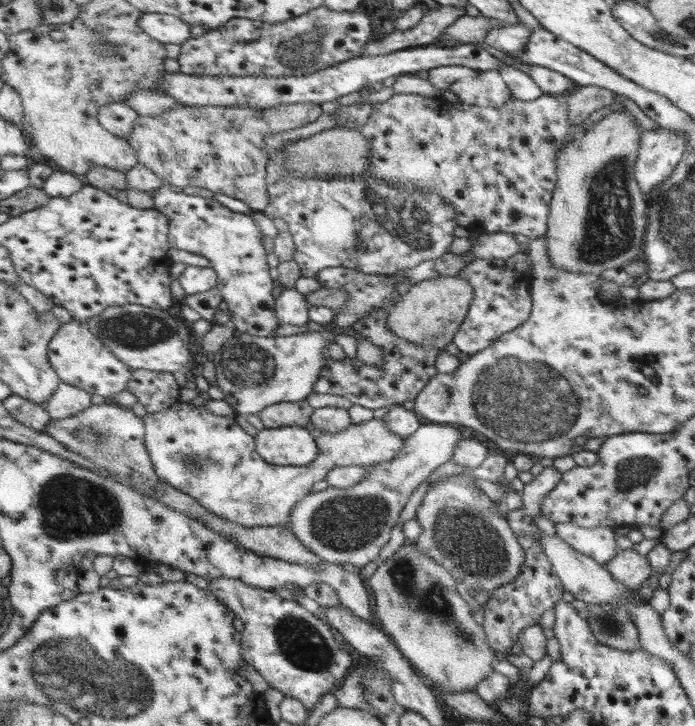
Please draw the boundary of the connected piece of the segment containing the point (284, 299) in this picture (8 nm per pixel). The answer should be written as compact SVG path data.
M286 288L278 298L277 314L281 318L282 324L298 326L310 324L310 309L308 295L298 292L297 289Z

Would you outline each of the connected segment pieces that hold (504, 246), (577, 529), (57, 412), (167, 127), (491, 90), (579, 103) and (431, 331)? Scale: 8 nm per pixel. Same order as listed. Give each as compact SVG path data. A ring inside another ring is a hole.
M513 232L481 233L475 240L472 240L472 253L478 259L485 258L512 258L519 254L520 242L516 240Z
M557 524L557 533L573 548L605 565L616 556L619 548L614 540L615 530L607 527L584 528L578 524Z
M63 382L56 394L46 403L46 407L54 418L65 419L88 410L94 405L92 400L94 398L87 390Z
M317 103L279 105L272 109L186 105L174 108L172 112L166 112L164 116L140 116L129 141L139 153L139 162L153 168L156 174L165 180L166 185L183 189L188 186L200 186L238 198L255 210L264 211L271 200L267 176L272 152L266 149L266 136L312 124L320 120L324 112L323 106Z
M481 70L478 78L460 80L450 88L461 103L483 108L504 107L512 98L513 92L504 75L497 70Z
M596 85L580 86L568 95L573 124L584 126L593 112L614 104L615 100L616 95L607 88Z
M441 275L426 279L412 285L410 290L401 296L400 302L396 303L390 313L389 325L403 339L426 348L438 347L446 350L450 342L455 342L455 336L468 318L475 298L474 285L468 278Z

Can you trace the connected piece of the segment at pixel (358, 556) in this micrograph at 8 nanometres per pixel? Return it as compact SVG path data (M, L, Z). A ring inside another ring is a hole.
M440 423L423 424L404 443L395 460L368 468L362 483L342 489L330 489L306 497L292 512L290 530L313 553L331 563L352 563L358 567L379 562L382 548L390 542L394 528L401 524L404 510L422 484L444 464L456 457L456 449L464 440L460 430Z

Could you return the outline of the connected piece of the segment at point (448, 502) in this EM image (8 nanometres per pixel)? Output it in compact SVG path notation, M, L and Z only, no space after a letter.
M466 477L434 481L416 518L424 532L412 545L443 564L460 582L492 593L520 579L527 563L526 549L507 516L505 507Z

